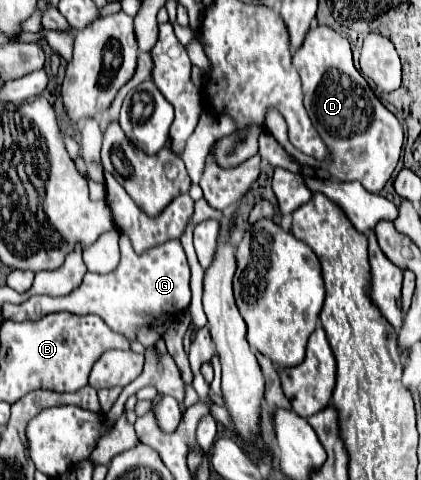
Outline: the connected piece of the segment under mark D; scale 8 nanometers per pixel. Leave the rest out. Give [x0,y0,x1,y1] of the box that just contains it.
[267,25,403,193]

